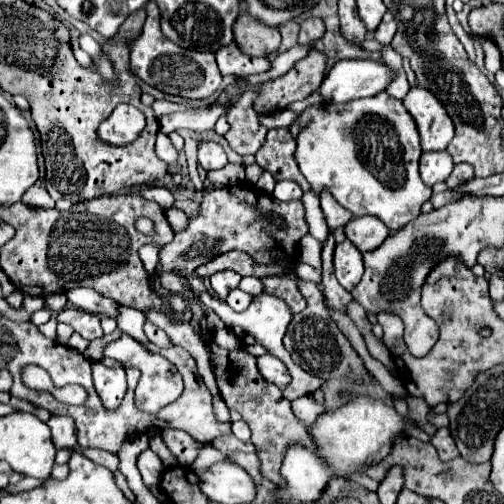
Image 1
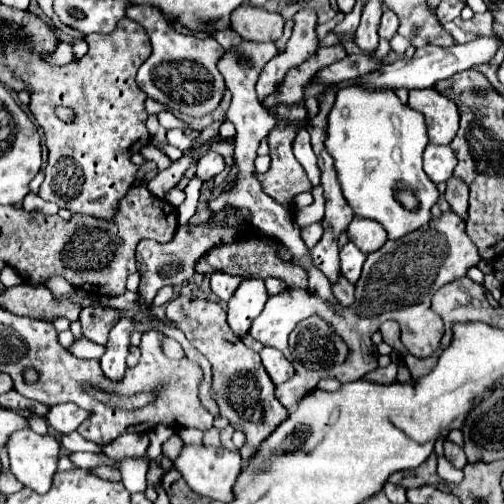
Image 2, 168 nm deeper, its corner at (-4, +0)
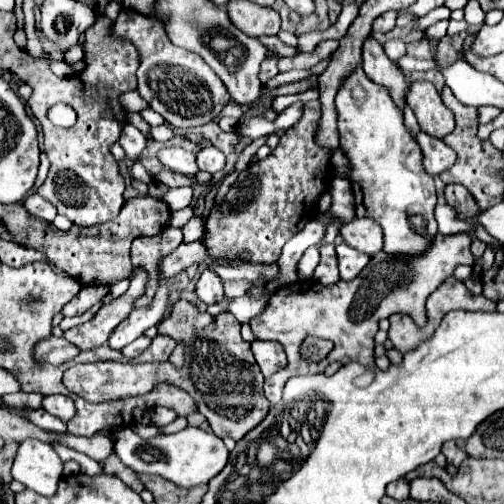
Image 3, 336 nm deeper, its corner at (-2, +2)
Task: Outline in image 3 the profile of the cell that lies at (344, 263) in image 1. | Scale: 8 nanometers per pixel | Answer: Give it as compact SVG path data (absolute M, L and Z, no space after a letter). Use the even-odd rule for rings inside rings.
M347 243L337 245L337 257L339 257L339 273L341 273L341 279L345 281L355 279L359 271L369 263L369 255L355 251Z

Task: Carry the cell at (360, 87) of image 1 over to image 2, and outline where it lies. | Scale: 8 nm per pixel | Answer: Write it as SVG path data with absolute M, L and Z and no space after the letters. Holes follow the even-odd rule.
M489 35L489 37L475 37L469 43L463 45L453 45L453 47L437 47L437 45L425 45L421 49L415 51L413 59L399 59L395 63L385 65L381 71L371 73L361 77L361 85L363 87L407 87L407 89L427 89L433 87L437 81L449 79L451 75L465 71L465 69L473 69L477 65L489 63L493 59L493 55L497 53L497 49L503 45L503 41L497 35Z

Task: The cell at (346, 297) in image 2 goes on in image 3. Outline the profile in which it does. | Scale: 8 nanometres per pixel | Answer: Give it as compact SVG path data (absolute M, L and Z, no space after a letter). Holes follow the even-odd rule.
M325 245L321 249L321 261L313 273L313 279L323 283L323 285L335 285L339 281L339 269L337 269L337 255L335 255L335 245Z

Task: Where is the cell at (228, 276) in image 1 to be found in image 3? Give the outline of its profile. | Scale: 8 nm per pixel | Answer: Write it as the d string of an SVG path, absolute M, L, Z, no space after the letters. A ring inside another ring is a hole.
M205 269L201 273L201 279L197 283L197 289L195 289L197 297L201 301L205 301L207 305L213 305L213 303L219 303L223 301L223 281L219 279L217 273L213 273L211 269Z

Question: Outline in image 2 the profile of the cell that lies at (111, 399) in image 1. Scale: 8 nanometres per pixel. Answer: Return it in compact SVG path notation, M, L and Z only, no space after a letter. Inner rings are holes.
M121 317L119 323L113 327L109 333L107 345L105 345L105 355L101 357L101 369L109 379L121 379L125 373L125 359L131 347L131 333L135 331L137 319L135 317Z

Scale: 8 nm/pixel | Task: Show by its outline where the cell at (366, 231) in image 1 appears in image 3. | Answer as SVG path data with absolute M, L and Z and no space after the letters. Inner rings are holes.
M353 219L341 227L341 235L347 245L367 255L375 255L383 249L383 231L379 223L371 219Z

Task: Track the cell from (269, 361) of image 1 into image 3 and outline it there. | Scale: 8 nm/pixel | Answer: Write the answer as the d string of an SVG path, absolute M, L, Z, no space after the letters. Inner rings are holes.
M253 341L251 349L253 349L257 365L261 367L261 373L265 377L271 377L271 373L285 369L287 357L285 357L285 351L279 343L275 343L275 341Z

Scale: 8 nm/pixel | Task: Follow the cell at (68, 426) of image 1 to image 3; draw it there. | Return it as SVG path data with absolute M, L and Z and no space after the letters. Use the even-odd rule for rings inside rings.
M51 395L51 397L45 397L43 399L43 409L47 413L51 413L53 417L61 419L63 423L71 421L71 417L75 417L77 409L73 405L73 399L71 397L65 397L65 395Z

